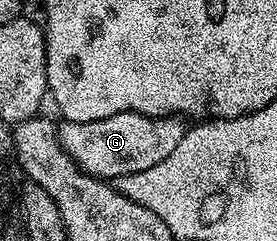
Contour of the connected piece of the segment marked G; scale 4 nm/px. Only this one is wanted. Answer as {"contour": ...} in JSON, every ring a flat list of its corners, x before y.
{"contour":[[134,112,111,114,111,118,99,118,95,122,64,121,58,127,57,137,63,150,89,176,97,176,106,182,116,182,127,174,139,174,151,166,163,162,175,146,183,142,187,131,184,119,175,116,144,116]]}

